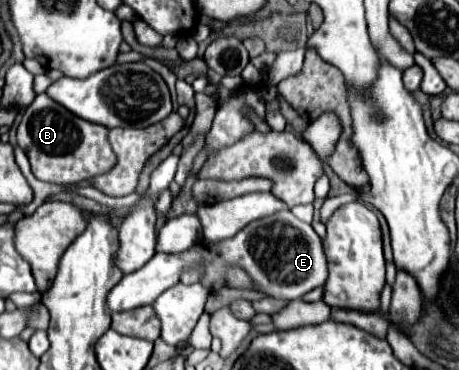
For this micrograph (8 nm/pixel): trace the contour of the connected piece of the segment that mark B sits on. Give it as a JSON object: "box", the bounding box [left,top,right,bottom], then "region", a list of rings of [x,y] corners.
{"box":[18,93,116,185],"region":[[[46,93],[36,95],[32,105],[22,111],[22,119],[18,125],[18,145],[26,151],[32,173],[40,181],[70,185],[90,179],[92,175],[100,175],[100,171],[108,171],[112,163],[116,163],[116,155],[108,143],[108,129],[104,125],[96,125],[84,121],[70,113],[66,107],[50,99]]]}

